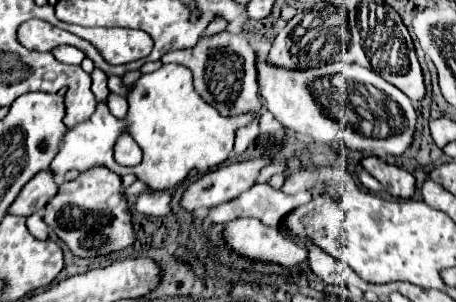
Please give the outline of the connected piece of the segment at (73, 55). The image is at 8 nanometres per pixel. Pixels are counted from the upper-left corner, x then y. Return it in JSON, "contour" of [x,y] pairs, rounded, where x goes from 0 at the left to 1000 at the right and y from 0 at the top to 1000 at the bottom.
{"contour":[[[136,146],[136,152],[114,159],[110,179],[114,179],[118,192],[127,192],[132,205],[140,205],[140,212],[175,212],[175,205],[184,199],[184,185],[189,185],[175,159],[149,152],[149,146]]]}

